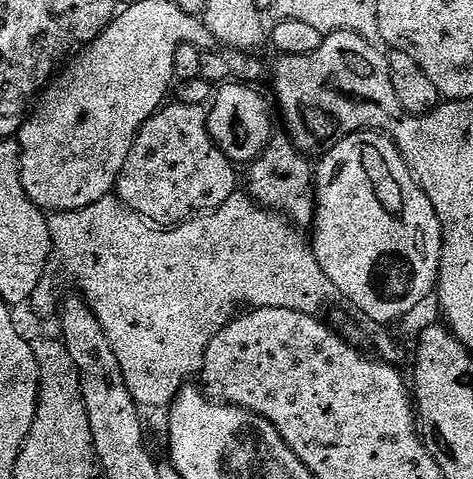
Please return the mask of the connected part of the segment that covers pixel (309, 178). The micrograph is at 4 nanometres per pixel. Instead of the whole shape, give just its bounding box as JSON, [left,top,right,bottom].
[244,136,315,228]

